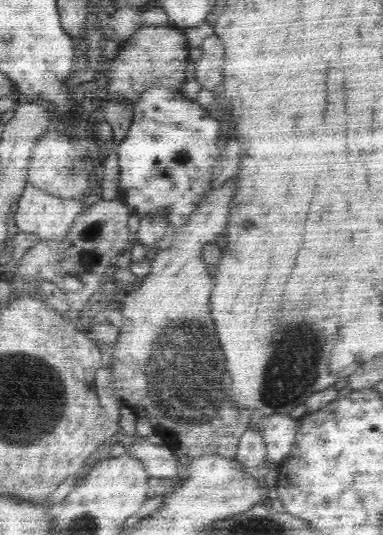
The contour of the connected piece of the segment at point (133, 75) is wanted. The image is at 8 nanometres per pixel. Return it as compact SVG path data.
M140 25L138 30L132 32L131 36L120 44L120 49L116 54L112 64L107 65L108 82L105 84L105 90L108 92L106 102L110 101L128 101L132 107L136 105L138 100L143 96L142 92L146 92L147 87L167 86L180 90L182 84L188 76L188 39L185 39L184 32L181 32L175 26L162 26L154 28L154 26Z

